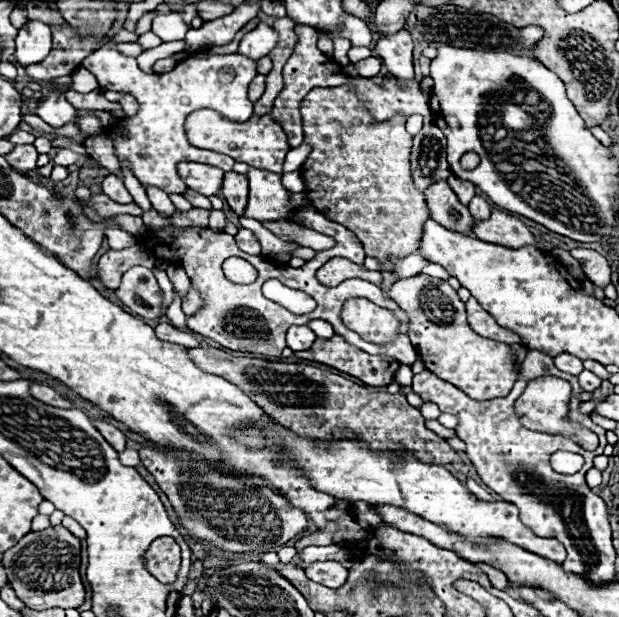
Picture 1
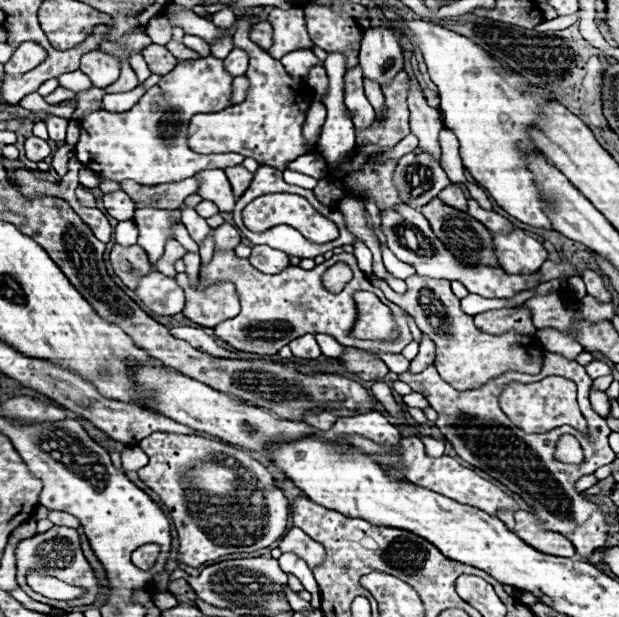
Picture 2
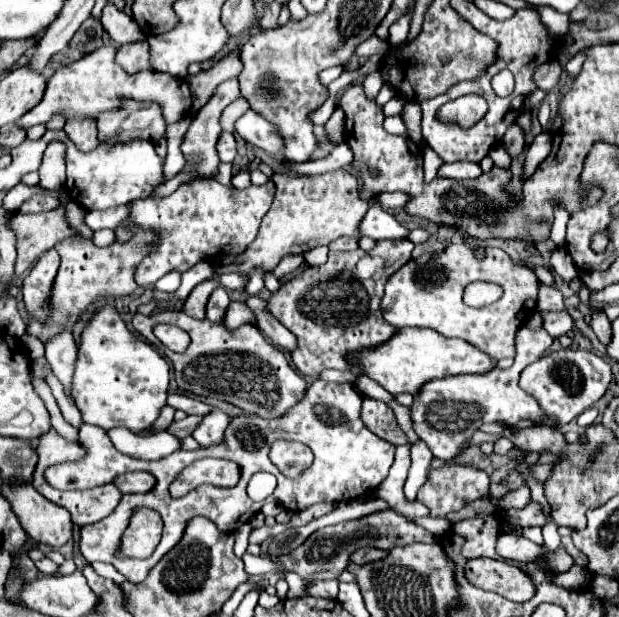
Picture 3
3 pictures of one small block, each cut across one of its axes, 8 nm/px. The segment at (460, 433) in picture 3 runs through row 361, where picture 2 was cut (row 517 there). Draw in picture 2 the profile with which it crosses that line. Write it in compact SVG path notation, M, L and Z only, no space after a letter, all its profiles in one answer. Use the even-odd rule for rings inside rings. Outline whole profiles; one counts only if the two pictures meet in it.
M518 510L514 514L514 520L516 520L516 534L532 548L554 556L567 558L576 556L576 550L570 544L570 540L566 540L566 536L558 532L550 532L538 526L538 520L532 516L532 512Z

